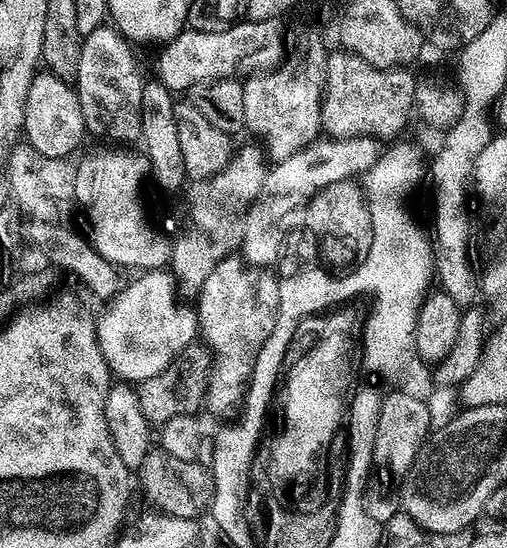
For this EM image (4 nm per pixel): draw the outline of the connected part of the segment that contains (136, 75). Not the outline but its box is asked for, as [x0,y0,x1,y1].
[75,24,144,141]

